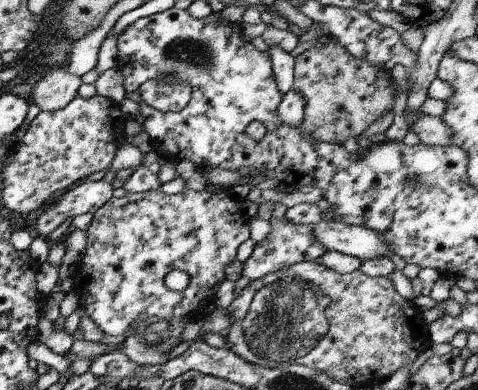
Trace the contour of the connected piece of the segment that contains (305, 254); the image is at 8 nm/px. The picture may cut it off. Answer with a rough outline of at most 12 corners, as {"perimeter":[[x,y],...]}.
{"perimeter":[[270,217],[242,263],[250,282],[328,251],[312,224]]}

